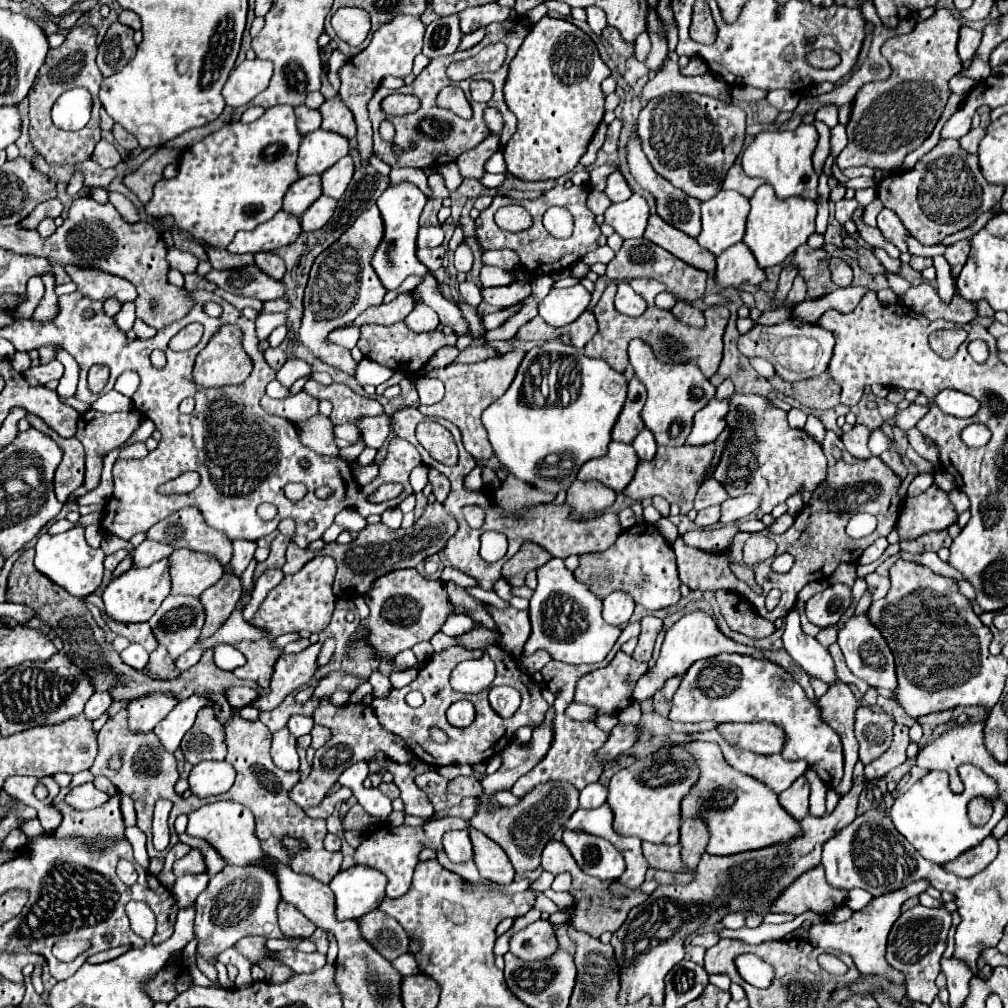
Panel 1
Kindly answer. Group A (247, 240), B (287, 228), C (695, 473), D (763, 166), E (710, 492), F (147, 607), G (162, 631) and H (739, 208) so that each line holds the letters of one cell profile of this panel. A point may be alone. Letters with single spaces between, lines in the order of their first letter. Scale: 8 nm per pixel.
A B
C
D
E
F
G
H

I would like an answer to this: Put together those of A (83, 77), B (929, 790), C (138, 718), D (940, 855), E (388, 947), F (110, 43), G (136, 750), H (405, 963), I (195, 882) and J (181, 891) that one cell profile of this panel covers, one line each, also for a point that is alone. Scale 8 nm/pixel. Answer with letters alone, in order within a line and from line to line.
A
B D
C
E
F
G
H
I J

